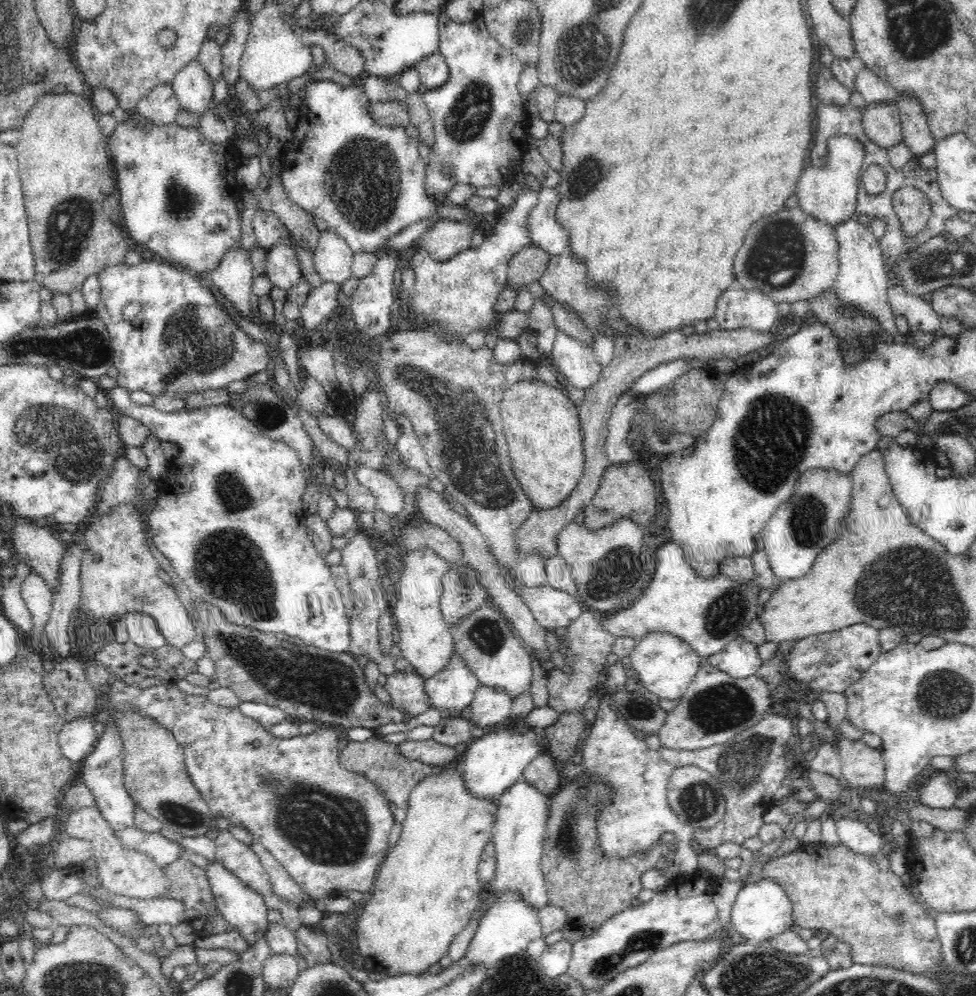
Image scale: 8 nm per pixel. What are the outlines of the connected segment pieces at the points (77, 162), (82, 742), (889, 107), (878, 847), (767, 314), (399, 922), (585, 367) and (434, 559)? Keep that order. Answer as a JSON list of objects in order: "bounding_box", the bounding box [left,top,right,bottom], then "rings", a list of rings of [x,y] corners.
[{"bounding_box":[15,93,128,294],"rings":[[[48,93],[38,97],[24,118],[20,140],[15,149],[18,153],[19,175],[25,202],[25,213],[29,226],[35,274],[39,283],[52,294],[70,294],[81,290],[83,282],[107,266],[124,263],[128,250],[128,238],[115,222],[107,217],[102,202],[106,194],[114,192],[115,175],[104,135],[98,126],[95,112],[88,96],[67,93]]]},{"bounding_box":[59,714,100,763],"rings":[[[91,714],[67,722],[59,732],[62,754],[73,763],[86,758],[100,737],[100,726]]]},{"bounding_box":[862,102,903,149],"rings":[[[894,102],[866,103],[862,111],[863,127],[872,142],[887,149],[903,141],[900,111]]]},{"bounding_box":[836,816,884,855],"rings":[[[842,816],[836,820],[836,826],[840,843],[848,850],[860,855],[882,853],[884,840],[881,833],[868,829],[868,825],[856,816]]]},{"bounding_box":[714,289,781,333],"rings":[[[726,289],[716,301],[714,318],[722,330],[752,329],[756,332],[770,333],[781,319],[776,303],[760,290]]]},{"bounding_box":[358,760,496,977],"rings":[[[460,760],[448,765],[440,774],[423,778],[412,789],[408,808],[400,815],[400,839],[388,852],[373,883],[372,898],[366,900],[358,916],[358,948],[363,956],[374,956],[388,972],[387,977],[402,973],[420,977],[429,966],[447,954],[454,936],[462,932],[479,906],[478,866],[488,843],[493,841],[496,802],[479,800],[464,788]]]},{"bounding_box":[549,329,603,392],"rings":[[[559,329],[556,330],[549,359],[556,371],[563,374],[571,386],[580,388],[583,392],[600,380],[603,368],[594,359],[592,348]]]},{"bounding_box":[390,546,457,680],"rings":[[[427,546],[405,553],[398,561],[402,563],[402,570],[398,582],[390,590],[391,594],[397,594],[396,603],[390,609],[399,630],[403,658],[410,662],[409,669],[426,680],[438,674],[454,653],[455,640],[447,623],[443,622],[439,598],[443,591],[442,578],[457,561],[446,560]]]}]

